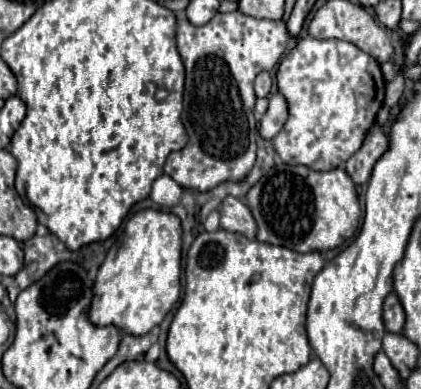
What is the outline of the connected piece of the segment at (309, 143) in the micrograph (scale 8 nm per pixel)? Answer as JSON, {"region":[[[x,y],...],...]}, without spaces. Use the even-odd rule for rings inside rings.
{"region":[[[312,36],[300,38],[296,48],[292,48],[278,66],[278,92],[288,100],[288,122],[272,138],[278,156],[286,164],[302,164],[312,170],[332,170],[344,166],[346,158],[358,152],[364,144],[368,130],[372,128],[378,110],[384,104],[386,80],[382,76],[380,64],[360,48],[344,40],[318,40]]]}

